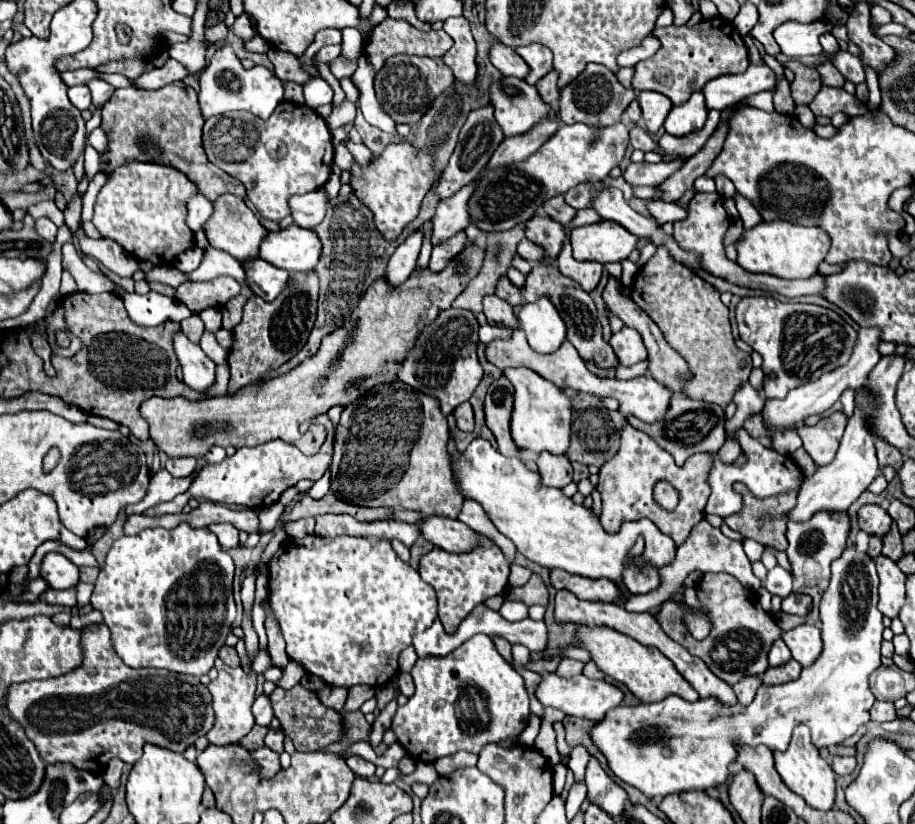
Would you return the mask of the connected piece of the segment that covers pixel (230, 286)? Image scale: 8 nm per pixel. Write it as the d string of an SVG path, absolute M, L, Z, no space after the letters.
M218 276L210 282L186 282L176 288L176 300L192 314L200 314L206 308L220 308L236 294L240 294L240 284L230 276Z

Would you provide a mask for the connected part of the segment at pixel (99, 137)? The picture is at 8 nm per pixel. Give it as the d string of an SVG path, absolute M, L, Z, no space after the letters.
M98 126L96 130L92 130L92 132L88 134L88 144L90 144L92 148L96 148L98 154L104 154L106 148L108 148L108 134L106 134L106 130L104 130L102 126Z

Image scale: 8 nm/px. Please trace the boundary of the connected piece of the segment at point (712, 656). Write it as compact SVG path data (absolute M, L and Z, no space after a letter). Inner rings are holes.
M726 572L718 574L704 574L704 578L698 584L698 598L710 608L710 622L712 632L706 640L696 642L680 622L672 622L672 616L680 614L682 606L680 602L664 602L660 614L656 616L662 630L678 644L682 644L692 656L706 662L706 666L726 684L734 686L744 676L760 676L768 668L768 650L776 638L780 638L778 624L762 610L758 602L758 594L754 590L746 590L736 578L732 578Z

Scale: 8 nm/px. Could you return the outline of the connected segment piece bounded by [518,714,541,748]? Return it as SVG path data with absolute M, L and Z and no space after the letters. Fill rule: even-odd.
M531 714L530 720L526 728L518 736L519 742L530 748L533 746L535 738L537 737L540 730L541 720L534 714Z

